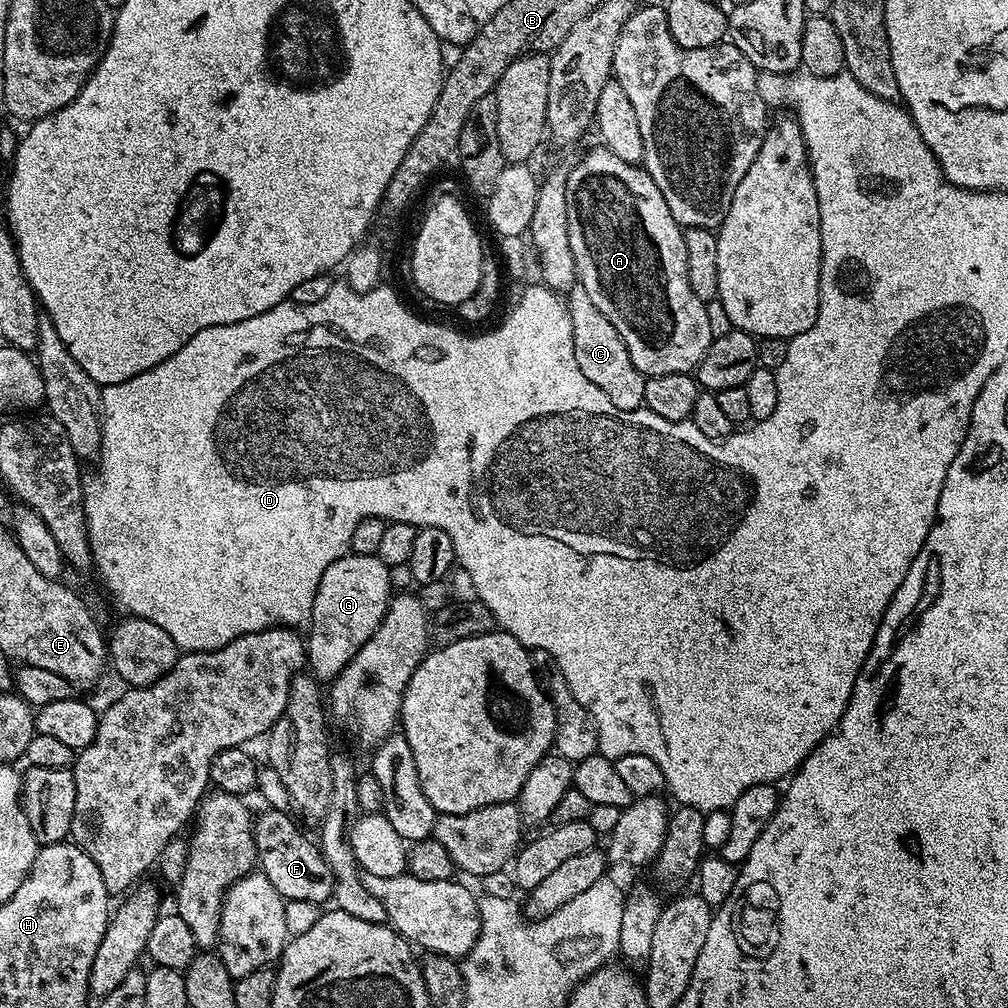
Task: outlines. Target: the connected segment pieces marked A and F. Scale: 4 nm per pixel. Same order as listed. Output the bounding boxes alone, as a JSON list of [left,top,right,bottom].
[[566,146,714,377],[254,807,336,906]]

